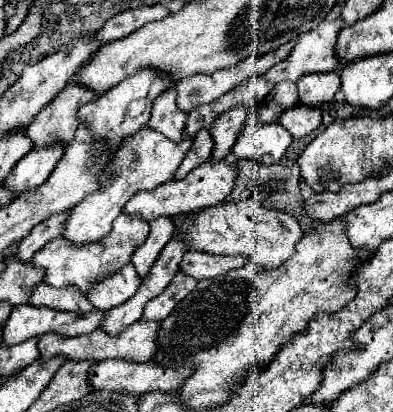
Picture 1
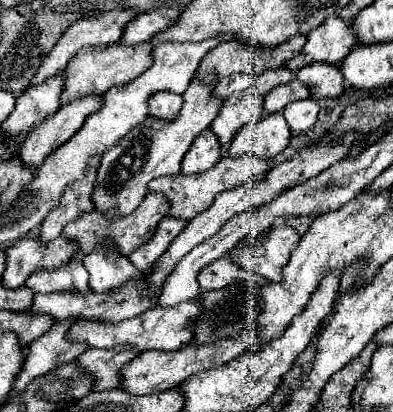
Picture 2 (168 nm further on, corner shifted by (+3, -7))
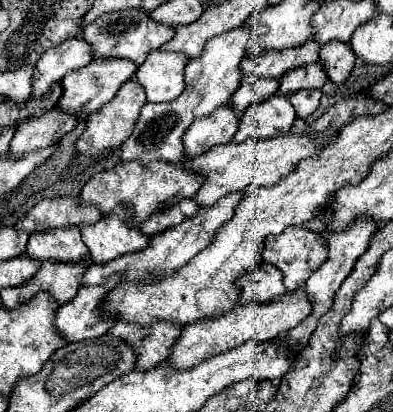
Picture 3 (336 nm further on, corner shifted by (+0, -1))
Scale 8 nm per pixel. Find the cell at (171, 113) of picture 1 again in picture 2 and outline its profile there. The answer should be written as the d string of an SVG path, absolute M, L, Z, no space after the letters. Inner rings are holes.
M161 91L153 95L153 99L149 99L149 115L161 121L173 121L177 119L181 105L183 105L181 95L175 95L171 91Z

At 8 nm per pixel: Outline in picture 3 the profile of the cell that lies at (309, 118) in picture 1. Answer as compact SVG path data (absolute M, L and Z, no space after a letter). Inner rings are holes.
M298 89L288 95L290 103L294 105L300 119L306 119L312 115L320 105L320 89Z

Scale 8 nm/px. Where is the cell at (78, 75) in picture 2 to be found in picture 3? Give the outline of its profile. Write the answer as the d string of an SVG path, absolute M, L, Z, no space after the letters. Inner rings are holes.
M124 9L106 13L92 21L88 27L84 27L84 41L88 41L94 49L94 57L124 57L136 63L144 63L148 53L152 49L160 49L164 43L168 43L174 37L174 27L170 25L160 25L146 13L144 9Z

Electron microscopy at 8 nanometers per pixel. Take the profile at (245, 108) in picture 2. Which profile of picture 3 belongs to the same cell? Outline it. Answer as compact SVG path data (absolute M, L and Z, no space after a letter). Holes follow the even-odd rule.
M254 77L254 81L246 79L240 83L238 91L232 95L230 103L234 111L242 115L244 109L248 109L248 105L256 101L264 101L266 97L272 97L278 91L278 87L280 87L280 79L274 79L274 77Z

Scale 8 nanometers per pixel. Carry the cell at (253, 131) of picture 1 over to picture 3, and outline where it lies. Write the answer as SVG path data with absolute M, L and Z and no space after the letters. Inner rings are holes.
M272 95L264 101L258 101L242 115L234 141L242 143L250 137L256 137L256 139L280 137L290 131L294 119L296 119L296 111L288 101L288 97Z

